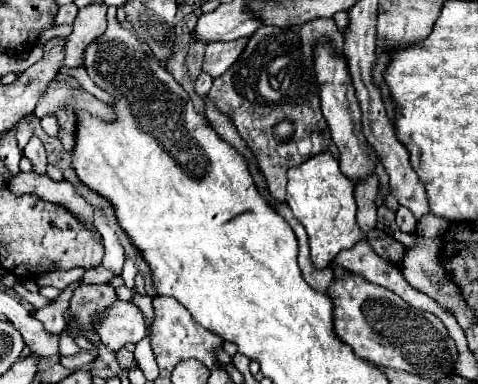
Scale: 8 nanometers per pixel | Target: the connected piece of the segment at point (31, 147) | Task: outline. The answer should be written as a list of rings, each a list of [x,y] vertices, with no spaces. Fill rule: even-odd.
[[[31,136],[31,140],[27,142],[23,154],[33,162],[33,170],[43,174],[45,172],[45,166],[47,166],[47,158],[45,158],[45,148],[43,148],[43,142],[37,138],[37,136]]]

